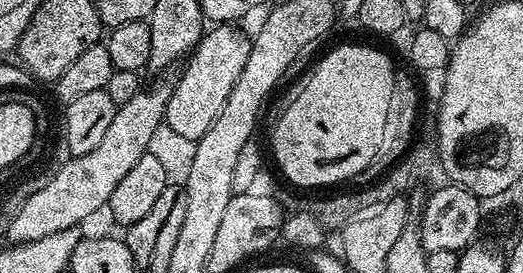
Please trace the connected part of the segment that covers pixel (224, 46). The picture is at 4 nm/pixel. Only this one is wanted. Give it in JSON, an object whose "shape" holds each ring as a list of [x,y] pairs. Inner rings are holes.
{"shape":[[[230,23],[209,26],[198,45],[187,56],[183,64],[184,72],[181,73],[180,80],[175,80],[164,114],[164,123],[179,136],[200,139],[202,133],[214,125],[214,117],[222,113],[222,105],[226,105],[226,97],[230,97],[234,81],[242,77],[242,69],[246,69],[246,57],[250,57],[252,41],[238,28]]]}

